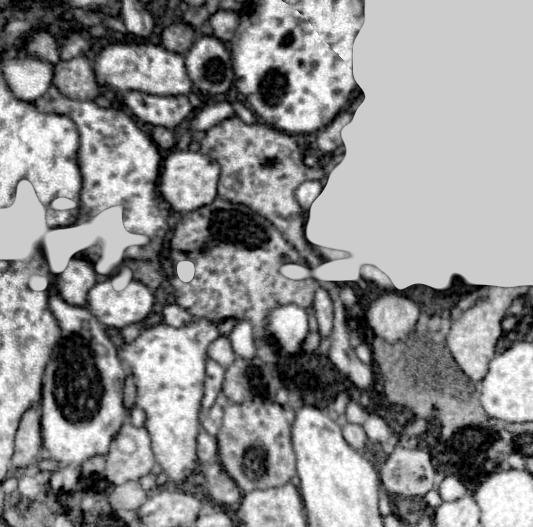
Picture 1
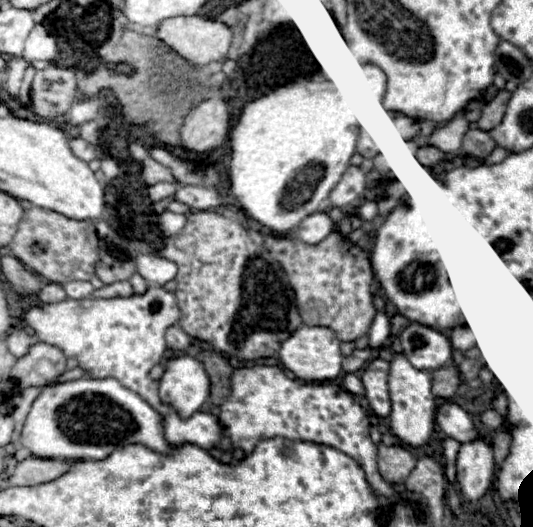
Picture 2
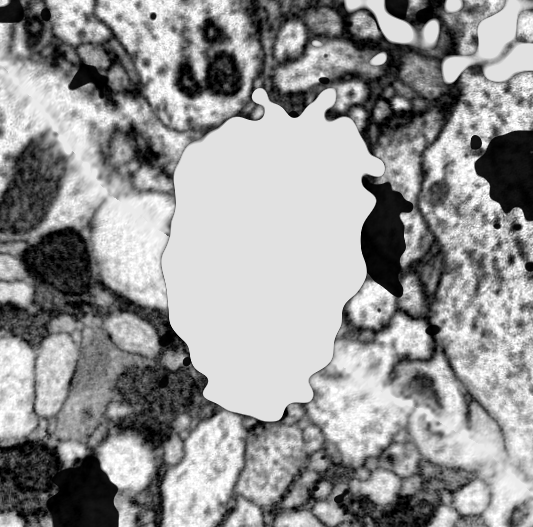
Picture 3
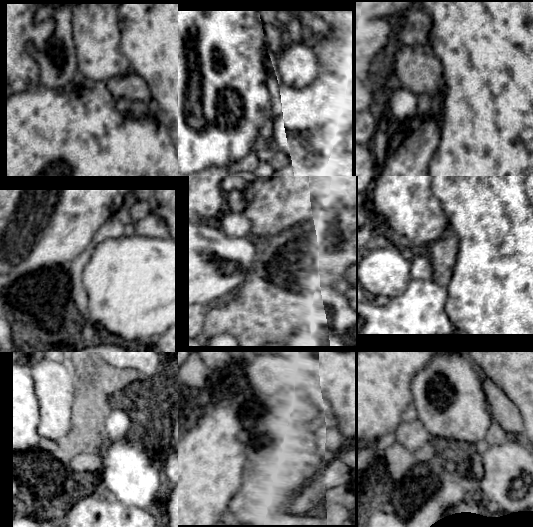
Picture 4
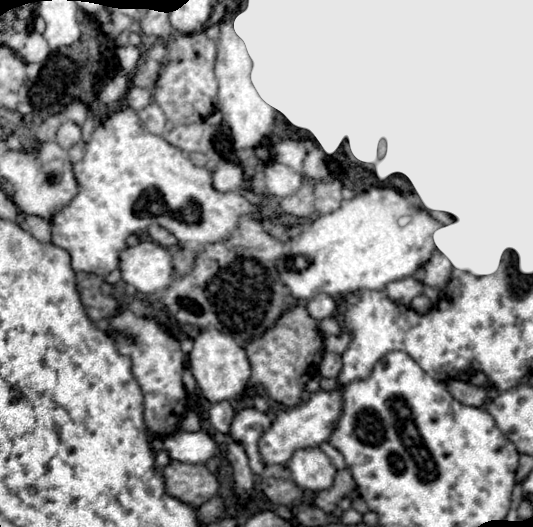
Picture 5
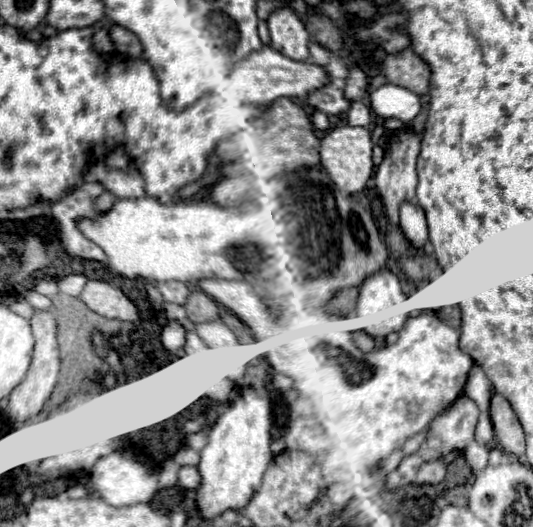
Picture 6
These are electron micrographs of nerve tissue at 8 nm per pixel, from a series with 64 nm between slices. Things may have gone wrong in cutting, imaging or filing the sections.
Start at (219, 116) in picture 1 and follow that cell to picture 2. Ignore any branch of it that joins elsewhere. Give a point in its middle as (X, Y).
(379, 330)

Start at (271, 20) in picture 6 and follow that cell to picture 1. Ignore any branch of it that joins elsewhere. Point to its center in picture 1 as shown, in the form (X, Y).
(208, 64)

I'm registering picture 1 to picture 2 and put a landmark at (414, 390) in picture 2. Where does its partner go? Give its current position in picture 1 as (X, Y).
(164, 69)

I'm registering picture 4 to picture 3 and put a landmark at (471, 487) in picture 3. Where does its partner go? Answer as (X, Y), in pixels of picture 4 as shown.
(472, 461)

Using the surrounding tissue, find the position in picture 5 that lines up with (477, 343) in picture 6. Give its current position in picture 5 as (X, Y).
(50, 262)

